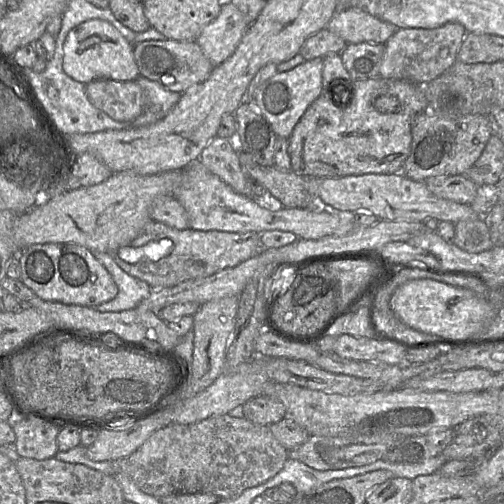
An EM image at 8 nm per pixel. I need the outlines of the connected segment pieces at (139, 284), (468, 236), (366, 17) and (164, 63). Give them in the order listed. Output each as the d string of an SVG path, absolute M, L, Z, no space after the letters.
M91 252L108 270L118 286L118 293L113 299L91 307L95 307L100 312L129 310L136 308L143 299L148 298L152 293L153 290L149 284L121 269L108 253Z
M483 217L458 221L454 228L453 244L464 251L480 253L493 246L488 226Z
M358 7L336 12L326 28L341 37L347 44L361 42L384 44L397 30L392 24Z
M147 40L135 44L134 58L140 76L179 93L183 93L191 86L206 80L215 68L196 41Z

